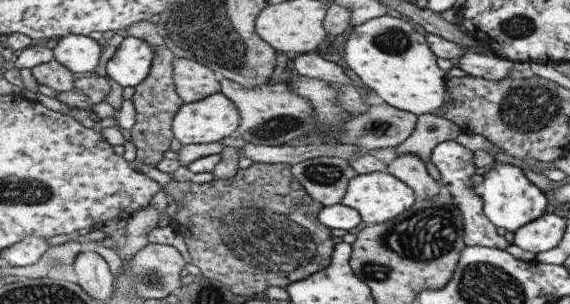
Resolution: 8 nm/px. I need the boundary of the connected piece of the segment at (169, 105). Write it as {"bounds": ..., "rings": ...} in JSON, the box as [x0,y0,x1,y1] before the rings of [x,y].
{"bounds":[124,21,184,167],"rings":[[[138,21],[129,24],[124,29],[125,36],[133,36],[145,40],[153,46],[153,61],[148,70],[148,75],[134,87],[134,94],[131,100],[134,105],[135,123],[129,128],[129,142],[136,148],[136,156],[132,165],[142,164],[155,167],[155,164],[162,160],[165,152],[170,150],[170,141],[173,138],[170,128],[174,114],[178,112],[178,108],[184,104],[180,96],[174,91],[174,83],[172,83],[172,67],[171,60],[173,54],[164,46],[162,37],[157,33],[155,24],[149,21]]]}

